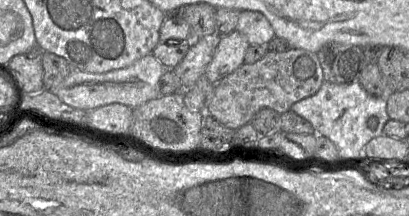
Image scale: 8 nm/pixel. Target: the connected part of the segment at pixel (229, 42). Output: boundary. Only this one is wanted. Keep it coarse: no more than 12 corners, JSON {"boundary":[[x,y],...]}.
{"boundary":[[220,36],[205,78],[215,85],[244,63],[247,39]]}

